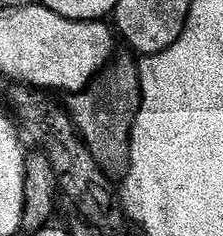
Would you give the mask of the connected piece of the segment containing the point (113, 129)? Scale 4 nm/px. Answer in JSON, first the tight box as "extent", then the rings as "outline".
{"extent":[68,57,142,168],"outline":[[[115,57],[110,65],[85,90],[80,90],[69,95],[70,102],[68,101],[68,109],[70,111],[70,118],[76,124],[80,137],[86,141],[86,147],[90,149],[94,159],[103,168],[118,166],[121,162],[123,165],[130,157],[132,128],[138,115],[138,109],[142,107],[142,81],[138,75],[140,66],[133,57],[130,58]]]}

